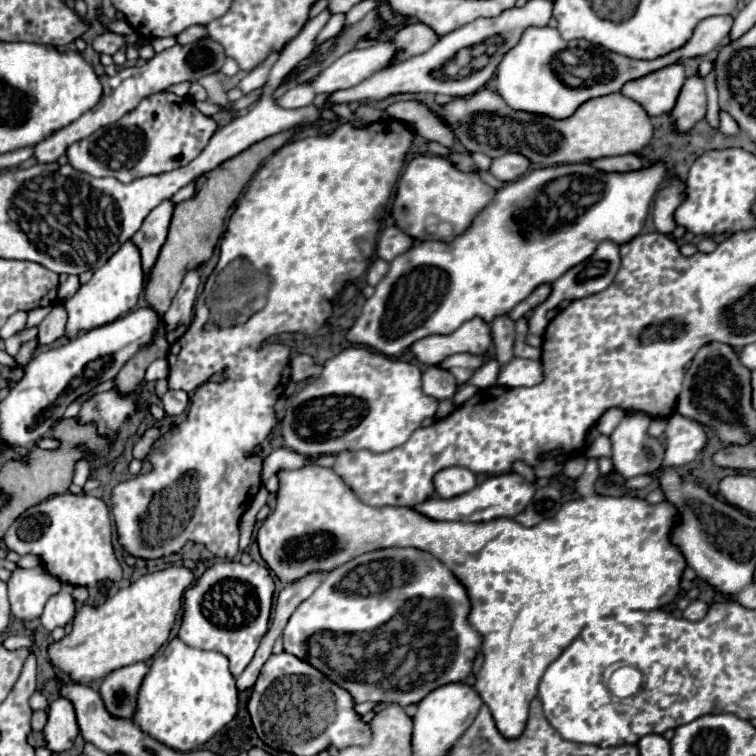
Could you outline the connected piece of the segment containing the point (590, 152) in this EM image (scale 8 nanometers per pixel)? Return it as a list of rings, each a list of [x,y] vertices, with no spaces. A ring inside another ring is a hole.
[[[482,88],[470,98],[450,100],[440,108],[438,116],[452,128],[456,140],[470,154],[482,152],[490,158],[498,158],[508,152],[518,152],[540,166],[590,162],[596,158],[630,154],[642,150],[652,138],[652,124],[646,110],[620,92],[592,98],[570,118],[554,120],[550,116],[512,110],[504,104],[500,94]]]

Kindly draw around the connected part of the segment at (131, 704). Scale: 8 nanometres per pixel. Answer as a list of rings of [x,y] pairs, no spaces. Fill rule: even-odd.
[[[132,664],[114,670],[104,678],[100,686],[100,694],[110,714],[132,718],[136,708],[136,694],[146,672],[148,672],[148,664]]]

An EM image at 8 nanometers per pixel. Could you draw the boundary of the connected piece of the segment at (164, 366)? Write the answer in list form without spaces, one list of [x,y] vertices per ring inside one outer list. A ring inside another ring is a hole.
[[[156,360],[150,364],[148,372],[146,372],[146,382],[150,380],[158,380],[158,378],[164,378],[168,376],[168,362],[166,360]]]

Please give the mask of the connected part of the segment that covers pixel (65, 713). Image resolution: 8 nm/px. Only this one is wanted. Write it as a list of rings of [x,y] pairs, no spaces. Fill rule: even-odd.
[[[60,696],[48,708],[48,724],[44,728],[48,748],[52,752],[64,752],[74,746],[74,740],[78,734],[80,734],[80,728],[76,722],[76,712],[72,708],[72,702]]]

